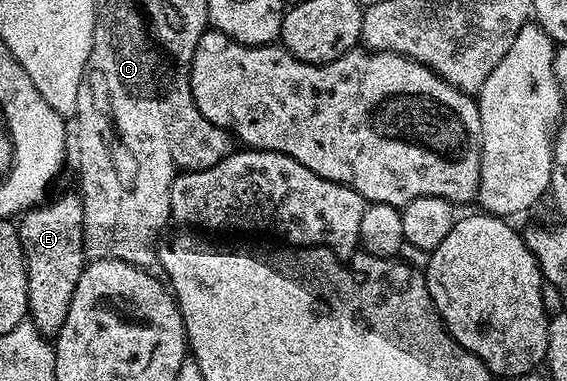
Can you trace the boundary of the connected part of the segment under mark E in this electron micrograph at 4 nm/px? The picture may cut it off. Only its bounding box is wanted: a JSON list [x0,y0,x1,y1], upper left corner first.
[17,193,85,337]

